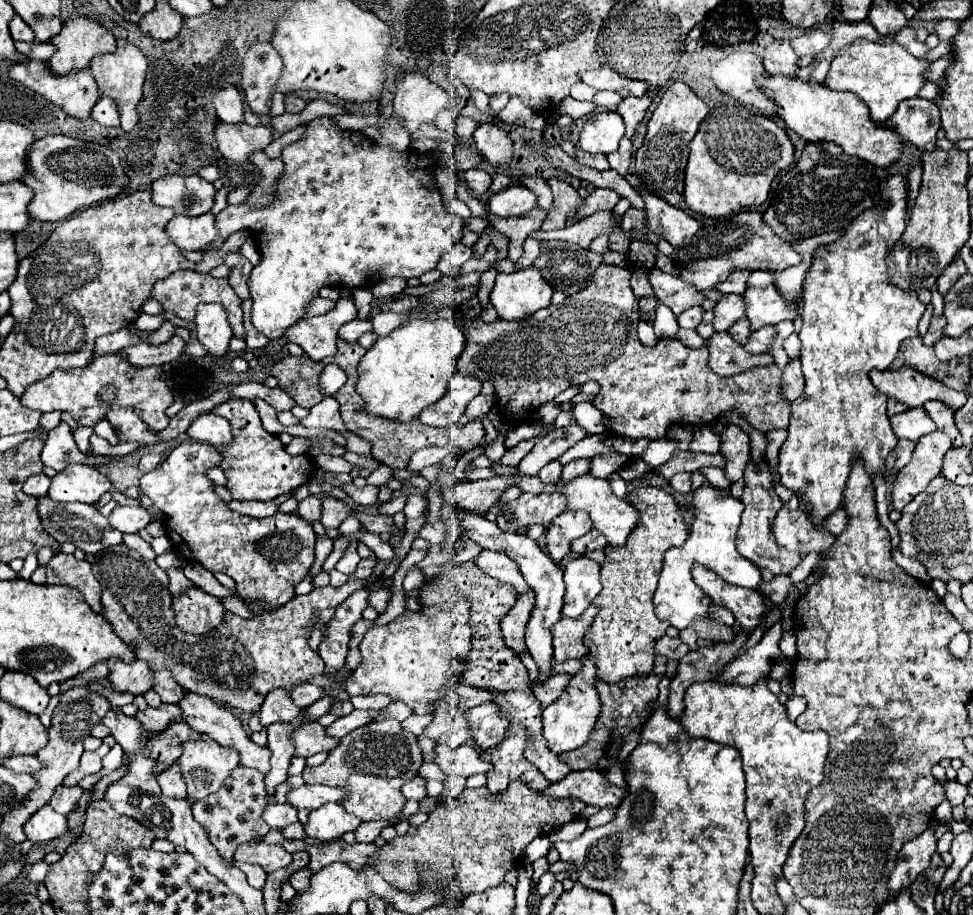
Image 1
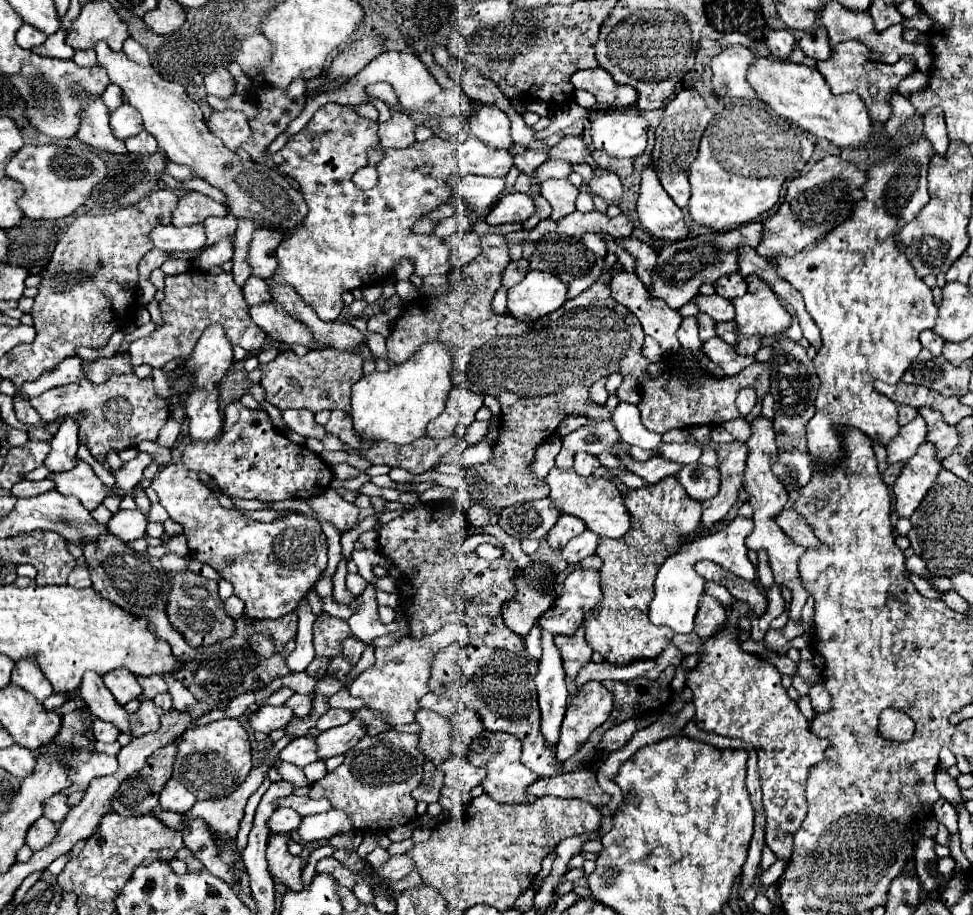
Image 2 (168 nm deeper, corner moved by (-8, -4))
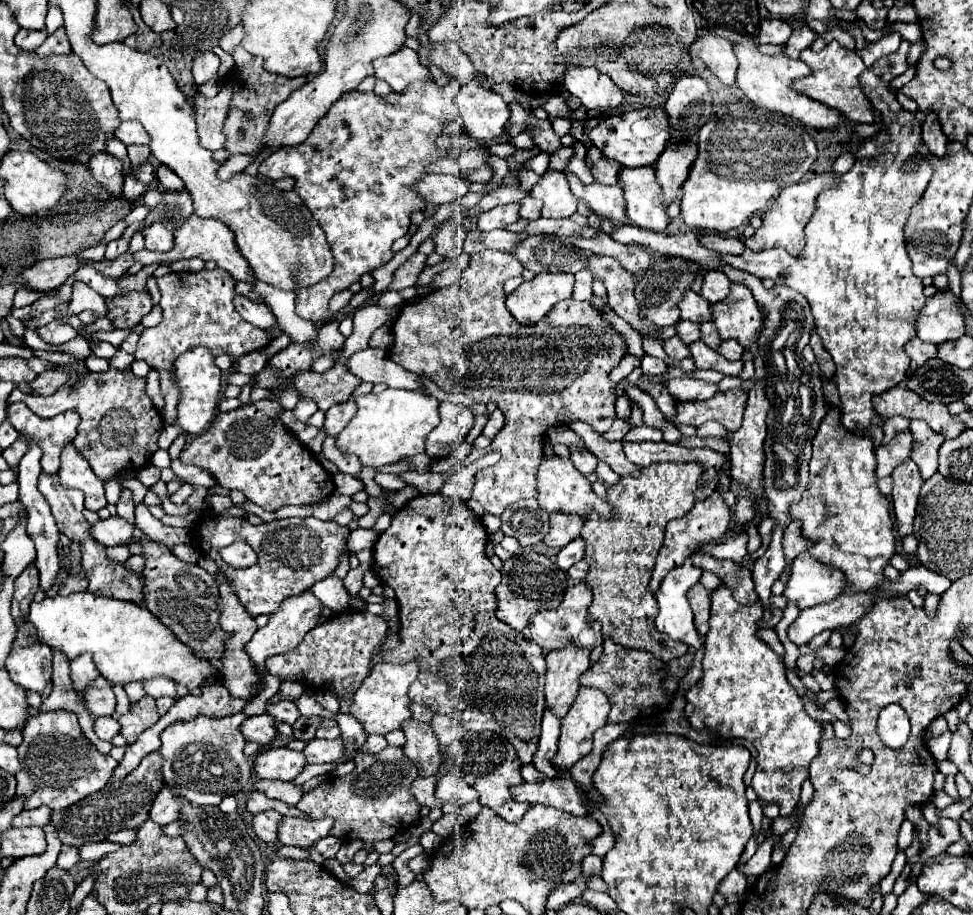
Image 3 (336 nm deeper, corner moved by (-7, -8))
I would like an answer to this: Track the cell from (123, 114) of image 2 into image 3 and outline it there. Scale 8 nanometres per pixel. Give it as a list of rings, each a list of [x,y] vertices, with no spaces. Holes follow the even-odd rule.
[[[121,122],[121,126],[115,130],[117,140],[121,140],[125,146],[131,144],[149,144],[151,138],[149,134],[143,130],[143,126],[139,126],[139,122]]]

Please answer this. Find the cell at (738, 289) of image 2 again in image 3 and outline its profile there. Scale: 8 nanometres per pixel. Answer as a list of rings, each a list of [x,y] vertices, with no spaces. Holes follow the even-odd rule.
[[[709,270],[705,276],[703,276],[703,286],[701,286],[701,296],[707,300],[707,302],[719,302],[723,298],[727,298],[729,294],[729,278],[723,274],[723,272],[717,272],[717,270]]]

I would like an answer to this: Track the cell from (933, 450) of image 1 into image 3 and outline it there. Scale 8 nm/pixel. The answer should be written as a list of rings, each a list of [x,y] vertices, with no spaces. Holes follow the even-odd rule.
[[[909,458],[893,470],[891,478],[893,478],[893,492],[891,492],[893,512],[895,512],[899,536],[903,538],[913,532],[913,518],[915,518],[917,498],[923,480],[919,476],[915,462],[911,462]]]

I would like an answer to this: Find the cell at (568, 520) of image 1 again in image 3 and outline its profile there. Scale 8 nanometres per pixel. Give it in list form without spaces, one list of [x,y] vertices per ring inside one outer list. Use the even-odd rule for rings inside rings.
[[[563,512],[549,514],[549,534],[543,538],[543,542],[549,548],[559,550],[567,542],[571,542],[573,538],[579,536],[581,524],[583,524],[583,520],[577,514],[563,514]]]

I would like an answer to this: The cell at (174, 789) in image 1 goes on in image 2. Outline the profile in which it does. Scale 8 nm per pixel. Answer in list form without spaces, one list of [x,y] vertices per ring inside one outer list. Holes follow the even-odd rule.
[[[170,780],[162,794],[160,794],[160,808],[162,810],[172,810],[172,812],[188,812],[196,802],[196,796],[188,792],[186,786],[182,786],[178,780]]]

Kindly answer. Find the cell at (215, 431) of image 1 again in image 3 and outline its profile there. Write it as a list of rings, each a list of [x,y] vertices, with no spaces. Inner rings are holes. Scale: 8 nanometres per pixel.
[[[203,346],[187,350],[173,364],[173,376],[179,386],[177,424],[187,434],[199,436],[199,434],[203,434],[203,430],[207,430],[211,426],[211,422],[217,414],[217,398],[219,398],[219,390],[221,390],[221,370],[215,366],[215,356]]]

